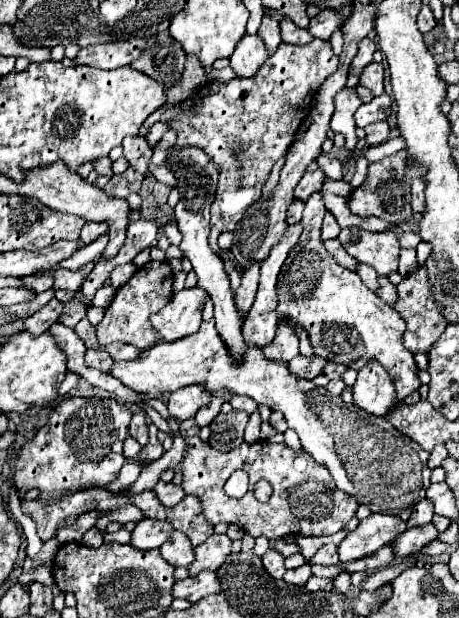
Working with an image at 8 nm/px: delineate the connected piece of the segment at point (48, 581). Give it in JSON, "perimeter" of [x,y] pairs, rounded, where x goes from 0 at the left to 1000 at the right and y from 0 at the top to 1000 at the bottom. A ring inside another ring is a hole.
{"perimeter":[[[81,917],[81,921],[63,921],[63,924],[50,924],[46,934],[41,934],[41,943],[94,943],[94,947],[115,947],[115,927],[111,927],[111,917]]]}

